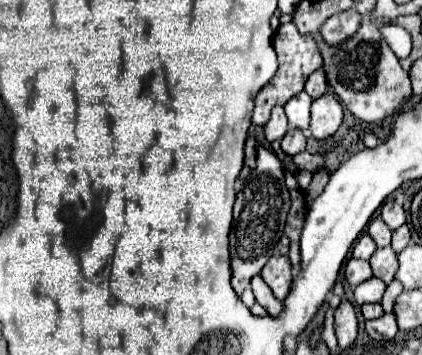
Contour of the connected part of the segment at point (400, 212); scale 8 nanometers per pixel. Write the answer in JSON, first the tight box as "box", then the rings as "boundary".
{"box":[380,200,406,230],"boundary":[[[386,200],[380,208],[380,218],[388,224],[390,230],[396,230],[400,228],[404,222],[406,222],[406,214],[404,214],[404,208],[400,204],[396,204],[394,200]]]}

